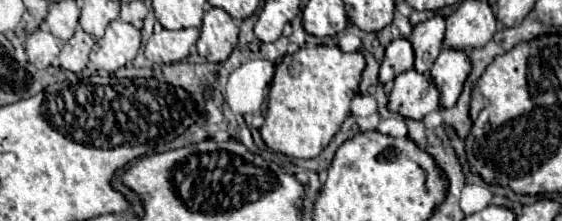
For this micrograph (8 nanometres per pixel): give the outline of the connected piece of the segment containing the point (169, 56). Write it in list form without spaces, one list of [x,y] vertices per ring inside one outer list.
[[[155,22],[155,32],[145,44],[145,56],[157,64],[171,64],[183,60],[191,46],[197,42],[197,28],[181,28],[181,30],[165,30],[159,22]]]

